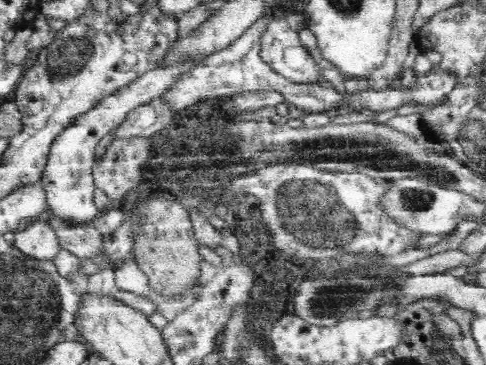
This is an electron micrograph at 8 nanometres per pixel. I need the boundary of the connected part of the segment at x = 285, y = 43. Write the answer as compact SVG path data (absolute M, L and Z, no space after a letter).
M272 17L272 20L266 26L266 30L262 32L260 56L266 64L272 67L274 72L285 76L296 84L316 84L321 76L320 67L318 67L318 64L315 63L308 51L304 49L304 45L299 39L299 33L282 17Z

